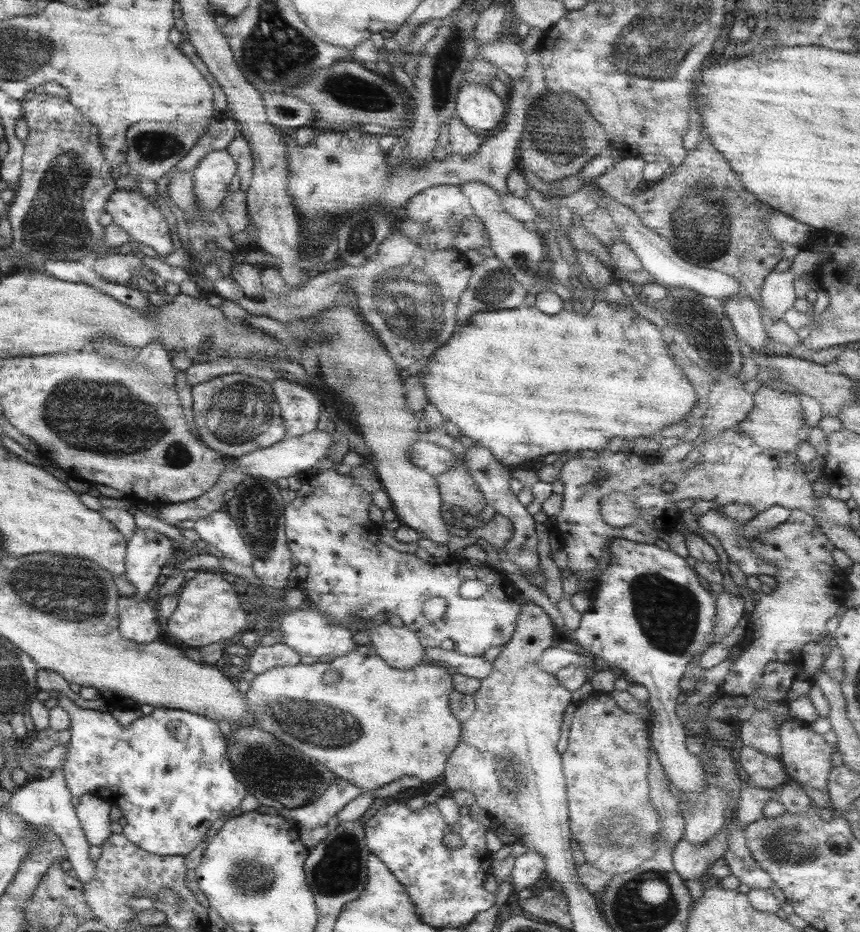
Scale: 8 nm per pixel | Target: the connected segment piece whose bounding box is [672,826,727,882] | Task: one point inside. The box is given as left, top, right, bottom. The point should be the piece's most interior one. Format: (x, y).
(690, 862)

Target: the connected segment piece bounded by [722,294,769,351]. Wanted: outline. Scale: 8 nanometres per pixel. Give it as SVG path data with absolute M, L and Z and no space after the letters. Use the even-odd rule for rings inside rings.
M737 294L722 302L737 338L746 342L754 351L763 348L769 337L761 321L761 307L744 294Z

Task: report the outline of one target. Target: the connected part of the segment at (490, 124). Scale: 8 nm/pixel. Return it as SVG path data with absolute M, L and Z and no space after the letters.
M464 82L456 95L456 110L464 125L482 134L501 125L506 106L490 86Z

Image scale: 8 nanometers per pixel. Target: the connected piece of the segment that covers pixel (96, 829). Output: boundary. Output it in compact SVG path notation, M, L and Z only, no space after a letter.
M90 794L82 796L76 806L76 814L91 846L100 847L114 831L109 819L110 807L104 800Z

